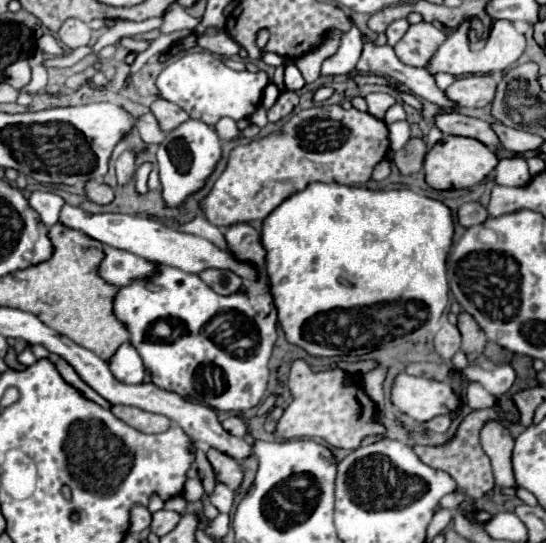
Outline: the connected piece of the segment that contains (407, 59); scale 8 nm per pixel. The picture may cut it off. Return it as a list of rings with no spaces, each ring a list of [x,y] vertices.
[[[422,21],[418,25],[410,25],[408,33],[394,45],[394,51],[404,65],[426,67],[442,41],[446,41],[446,33],[436,29],[432,23]]]

